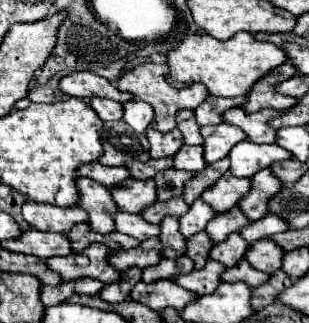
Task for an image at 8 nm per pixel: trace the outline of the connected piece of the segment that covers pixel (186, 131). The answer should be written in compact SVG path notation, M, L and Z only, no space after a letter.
M192 110L180 112L180 116L178 116L178 128L180 128L186 144L204 144L204 138L200 134L200 126L196 126Z

